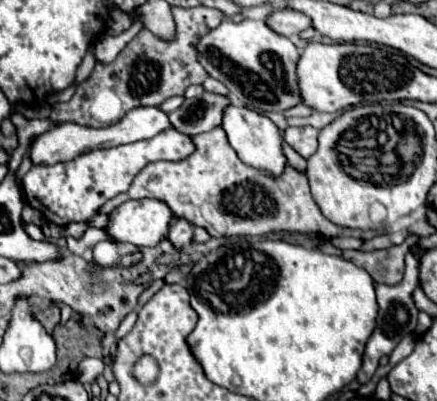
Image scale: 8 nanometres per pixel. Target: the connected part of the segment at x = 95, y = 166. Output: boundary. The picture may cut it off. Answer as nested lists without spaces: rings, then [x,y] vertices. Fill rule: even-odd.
[[[176,129],[162,131],[152,139],[118,145],[112,149],[96,149],[84,153],[72,161],[54,163],[54,165],[34,165],[22,177],[22,191],[26,203],[40,211],[46,221],[66,227],[68,223],[86,223],[90,221],[100,207],[116,197],[118,193],[128,191],[132,179],[152,161],[180,161],[192,153],[192,141],[178,133]]]

